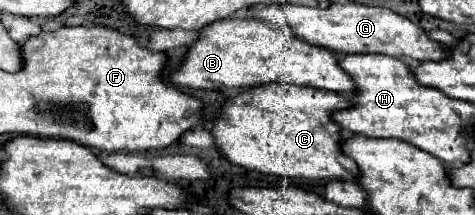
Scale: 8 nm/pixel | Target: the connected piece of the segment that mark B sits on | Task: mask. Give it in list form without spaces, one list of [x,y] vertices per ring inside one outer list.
[[[237,17],[215,21],[201,31],[201,39],[191,45],[183,65],[171,75],[171,83],[215,91],[249,89],[267,83],[289,83],[335,93],[355,93],[353,79],[341,69],[333,51],[299,39],[287,25],[275,27],[259,19]]]

